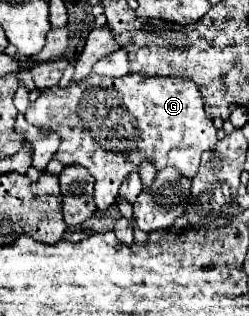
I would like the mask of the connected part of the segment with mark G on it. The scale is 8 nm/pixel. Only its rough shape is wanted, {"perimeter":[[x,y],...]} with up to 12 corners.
{"perimeter":[[88,75],[26,121],[96,179],[98,211],[142,159],[194,177],[216,127],[186,77]]}

